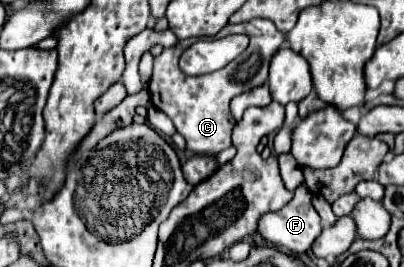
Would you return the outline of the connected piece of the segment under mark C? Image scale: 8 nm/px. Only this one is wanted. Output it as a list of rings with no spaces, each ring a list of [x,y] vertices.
[[[250,19],[246,23],[238,25],[226,25],[222,31],[216,33],[216,37],[226,37],[232,33],[244,33],[250,37],[250,45],[244,53],[238,55],[232,63],[228,63],[224,69],[214,71],[210,75],[200,75],[200,77],[186,77],[182,75],[178,67],[178,57],[192,45],[196,43],[194,39],[184,39],[178,41],[174,47],[164,49],[158,57],[154,57],[154,73],[148,85],[150,101],[156,109],[164,111],[176,131],[186,139],[186,149],[196,153],[196,155],[218,155],[222,149],[230,147],[230,133],[236,125],[232,113],[230,113],[230,101],[244,93],[248,85],[262,85],[268,79],[268,67],[274,51],[278,51],[284,43],[284,33],[280,33],[272,21],[268,19]]]

